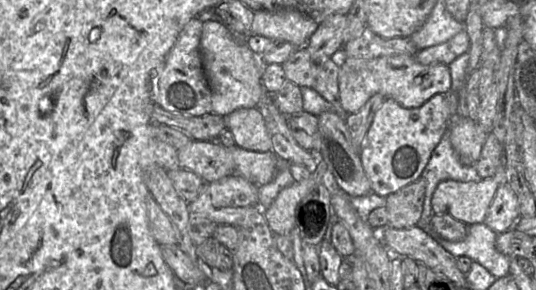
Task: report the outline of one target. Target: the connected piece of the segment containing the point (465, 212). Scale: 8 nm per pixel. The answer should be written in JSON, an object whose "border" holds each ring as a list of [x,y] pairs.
{"border":[[[504,165],[493,177],[482,179],[479,182],[459,182],[454,180],[441,181],[432,195],[432,209],[434,214],[449,214],[453,218],[467,225],[484,223],[488,209],[494,199],[498,187],[506,182]]]}

